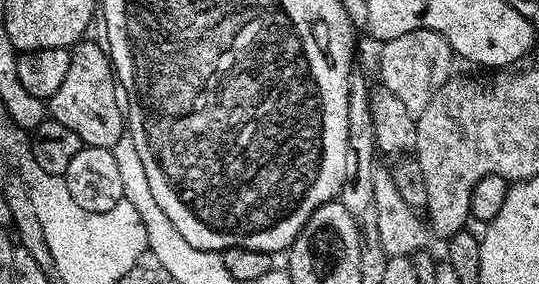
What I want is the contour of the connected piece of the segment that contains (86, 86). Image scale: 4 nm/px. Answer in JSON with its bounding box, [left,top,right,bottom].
[46,41,126,149]

